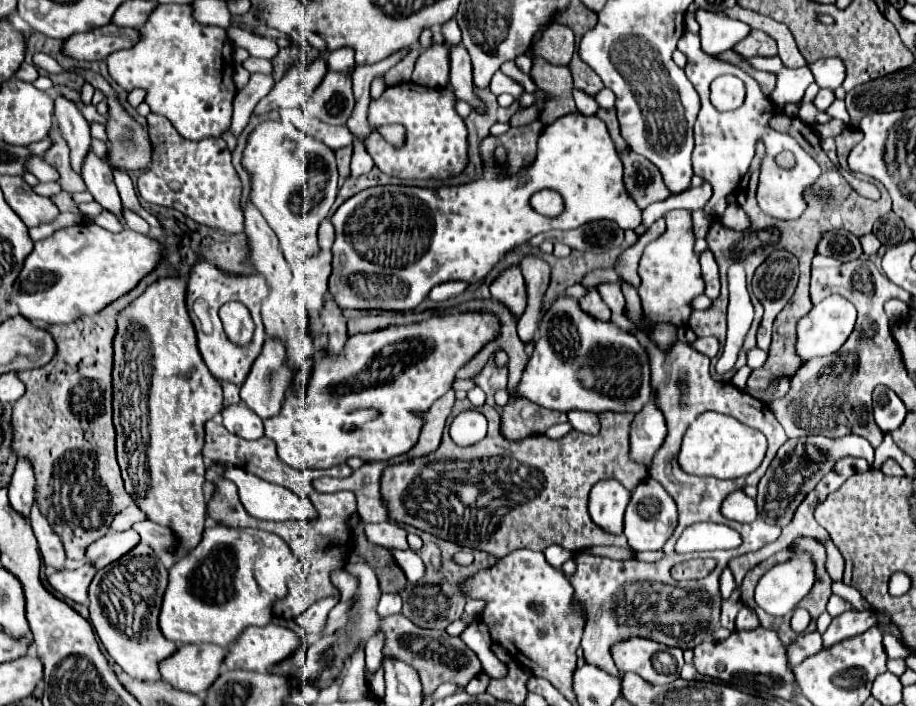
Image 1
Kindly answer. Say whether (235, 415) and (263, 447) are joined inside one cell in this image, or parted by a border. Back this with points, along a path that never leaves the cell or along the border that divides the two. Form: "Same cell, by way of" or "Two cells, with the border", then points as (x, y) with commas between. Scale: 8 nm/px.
Two cells, with the border (220, 416), (220, 421), (224, 428), (229, 433), (235, 434), (244, 440), (257, 440), (265, 435)

